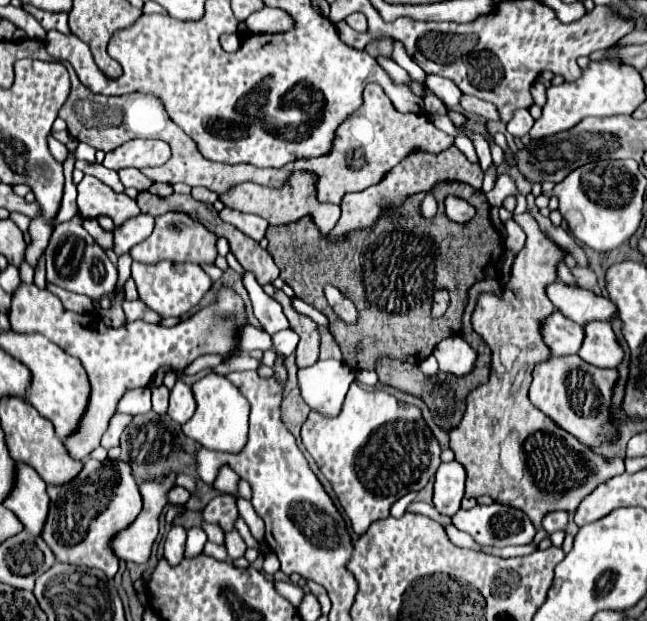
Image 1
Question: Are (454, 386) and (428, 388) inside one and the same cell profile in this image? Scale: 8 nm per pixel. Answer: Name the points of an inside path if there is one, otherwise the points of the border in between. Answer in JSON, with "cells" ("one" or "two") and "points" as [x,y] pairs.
{"cells":"one","points":[[441,392]]}

